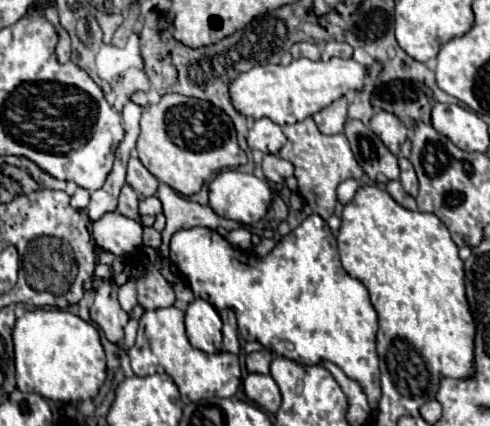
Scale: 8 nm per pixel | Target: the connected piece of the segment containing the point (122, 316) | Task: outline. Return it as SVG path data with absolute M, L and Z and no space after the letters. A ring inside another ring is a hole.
M104 281L96 289L94 305L90 307L90 317L94 323L100 325L110 343L122 343L128 313L118 303L118 285L114 281Z

